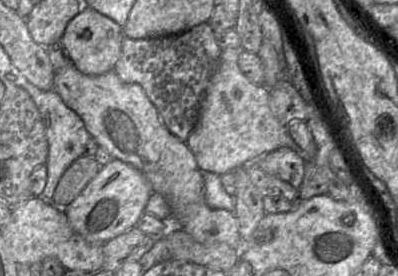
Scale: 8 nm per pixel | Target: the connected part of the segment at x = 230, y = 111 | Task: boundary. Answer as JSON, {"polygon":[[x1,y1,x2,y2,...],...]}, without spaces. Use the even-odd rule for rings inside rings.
{"polygon":[[242,48,222,49,219,64,202,98,198,121,186,141,199,169,214,172,220,176,284,147,286,136,290,136,287,127,279,122,270,108,269,89,266,86,254,85,240,70,238,57,242,51,245,50]]}

